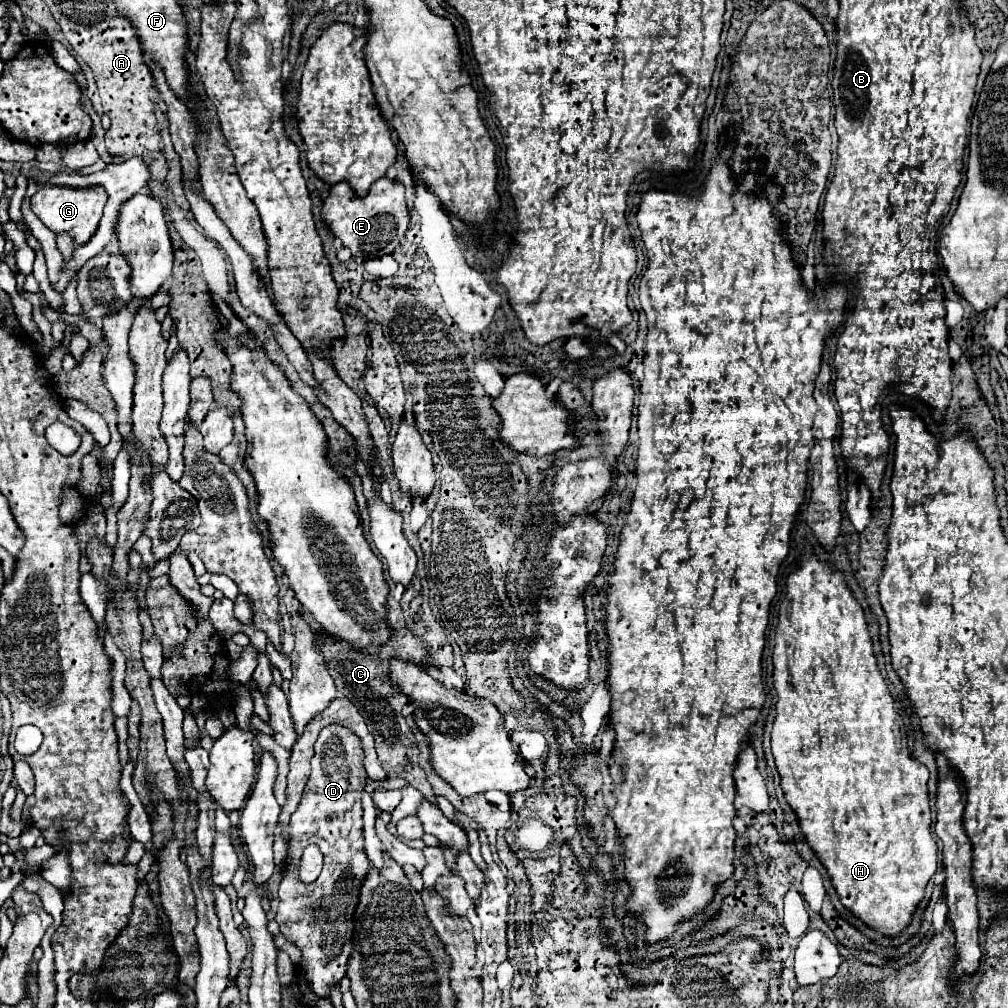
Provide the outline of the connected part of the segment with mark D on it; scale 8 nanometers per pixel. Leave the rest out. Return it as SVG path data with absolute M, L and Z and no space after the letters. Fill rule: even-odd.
M342 725L324 727L314 749L312 773L302 795L302 803L290 817L288 859L278 889L280 905L276 923L280 925L280 933L302 951L302 959L298 963L298 971L304 973L302 979L310 983L316 997L326 999L330 997L330 989L346 975L346 963L354 951L352 937L358 891L370 869L370 861L364 851L360 803L366 787L366 771L362 765L364 751L360 739ZM312 843L318 845L324 855L324 869L314 883L306 885L298 879L298 865L302 851ZM318 899L322 901L320 909L312 909L312 903Z

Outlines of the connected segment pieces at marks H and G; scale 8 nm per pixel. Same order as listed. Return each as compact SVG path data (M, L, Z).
M806 551L806 555L800 561L800 567L788 577L786 581L788 593L784 603L780 605L778 615L778 627L776 627L776 645L774 645L774 687L778 691L778 703L776 703L776 719L772 729L772 755L776 761L776 769L780 775L780 785L784 791L784 797L792 811L798 817L804 841L810 845L810 849L816 853L816 857L822 861L822 865L828 871L828 877L838 893L840 903L854 913L862 923L866 923L870 929L876 929L884 937L896 937L900 935L912 921L914 911L918 909L918 903L924 899L924 889L930 881L930 877L936 873L936 841L930 831L932 813L930 813L930 797L928 797L928 769L914 761L908 753L906 743L906 731L902 717L894 709L894 699L888 691L888 685L884 677L878 671L878 663L874 657L872 641L868 635L868 627L864 621L864 611L858 605L858 601L852 597L850 589L846 587L844 575L838 571L832 571L826 563L818 561L814 555Z
M42 187L32 197L32 211L38 219L52 229L54 233L68 233L74 245L84 245L94 235L98 221L102 217L102 209L106 205L106 191L102 187L90 189L70 189L70 187Z

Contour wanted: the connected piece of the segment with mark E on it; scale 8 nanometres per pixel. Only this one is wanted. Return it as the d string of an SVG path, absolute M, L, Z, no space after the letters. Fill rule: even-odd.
M386 177L378 179L366 197L358 197L348 183L336 183L330 189L322 205L322 221L330 229L330 233L342 241L344 247L350 249L352 257L358 261L382 257L394 253L396 245L404 237L410 215L404 199L404 185L398 181L388 181ZM386 231L386 233L382 233ZM384 239L384 243L382 243Z

